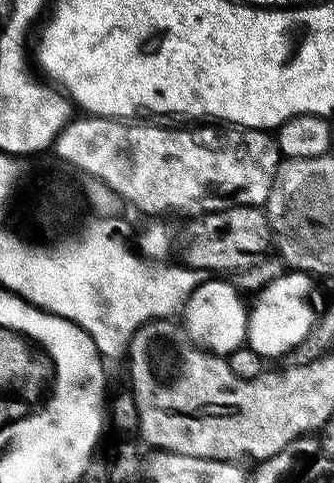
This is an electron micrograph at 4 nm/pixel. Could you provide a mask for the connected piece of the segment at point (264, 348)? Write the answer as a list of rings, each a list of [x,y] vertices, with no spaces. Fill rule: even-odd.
[[[283,272],[258,291],[255,306],[250,307],[247,316],[246,345],[253,348],[264,360],[286,356],[291,349],[316,325],[317,310],[307,303],[307,293],[311,290],[312,280],[306,273]]]

